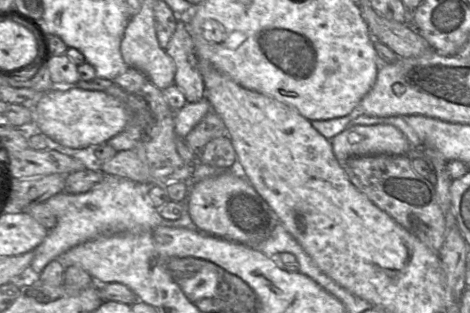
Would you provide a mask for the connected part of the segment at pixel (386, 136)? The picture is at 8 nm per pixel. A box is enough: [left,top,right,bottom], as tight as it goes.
[331,124,411,163]

